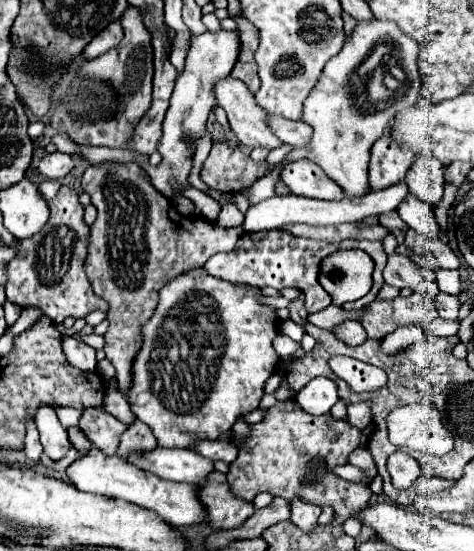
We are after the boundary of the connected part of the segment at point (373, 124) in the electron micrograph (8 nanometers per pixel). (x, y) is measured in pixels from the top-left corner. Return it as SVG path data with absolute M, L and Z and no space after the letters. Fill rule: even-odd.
M372 19L370 23L356 23L342 51L326 63L320 81L306 97L302 121L314 127L310 145L306 149L296 149L288 153L288 157L280 165L286 167L290 161L298 161L304 157L312 159L324 169L324 173L334 183L342 187L348 199L358 199L366 195L370 149L374 141L382 137L394 113L418 101L420 91L422 91L422 77L418 71L418 43L414 43L414 39L410 39L408 35L402 35L396 23L390 21ZM378 45L384 45L384 55L376 67L370 67L368 61L372 59L372 51ZM398 69L402 69L404 79L400 79ZM376 77L382 77L382 87L386 91L392 89L392 85L388 85L388 81L392 79L394 93L382 91L380 97L378 93L370 93L370 83Z

